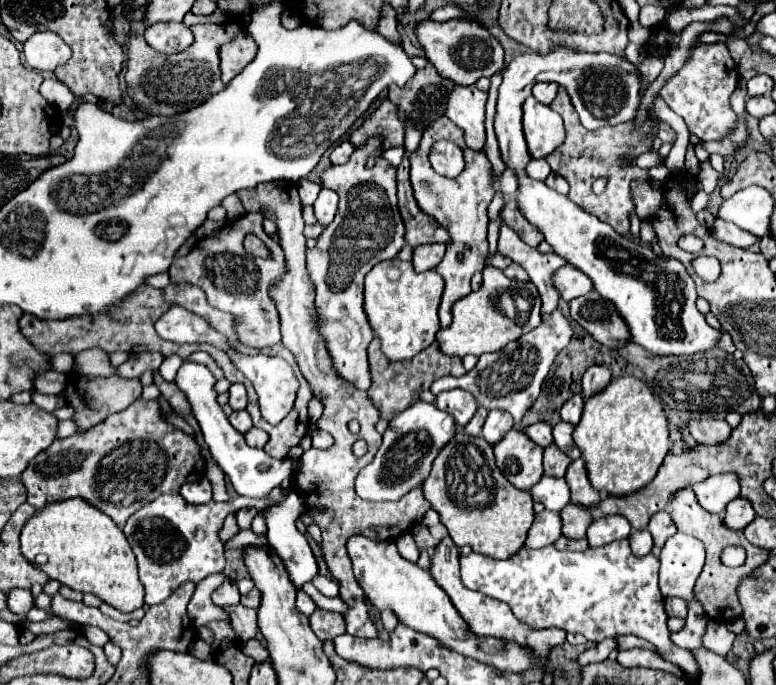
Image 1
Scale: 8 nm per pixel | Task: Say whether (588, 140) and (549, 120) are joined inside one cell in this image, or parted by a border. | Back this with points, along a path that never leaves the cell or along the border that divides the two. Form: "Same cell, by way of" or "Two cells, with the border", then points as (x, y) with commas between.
Two cells, with the border (545, 158), (559, 145), (562, 145), (566, 137), (563, 118), (549, 106)

